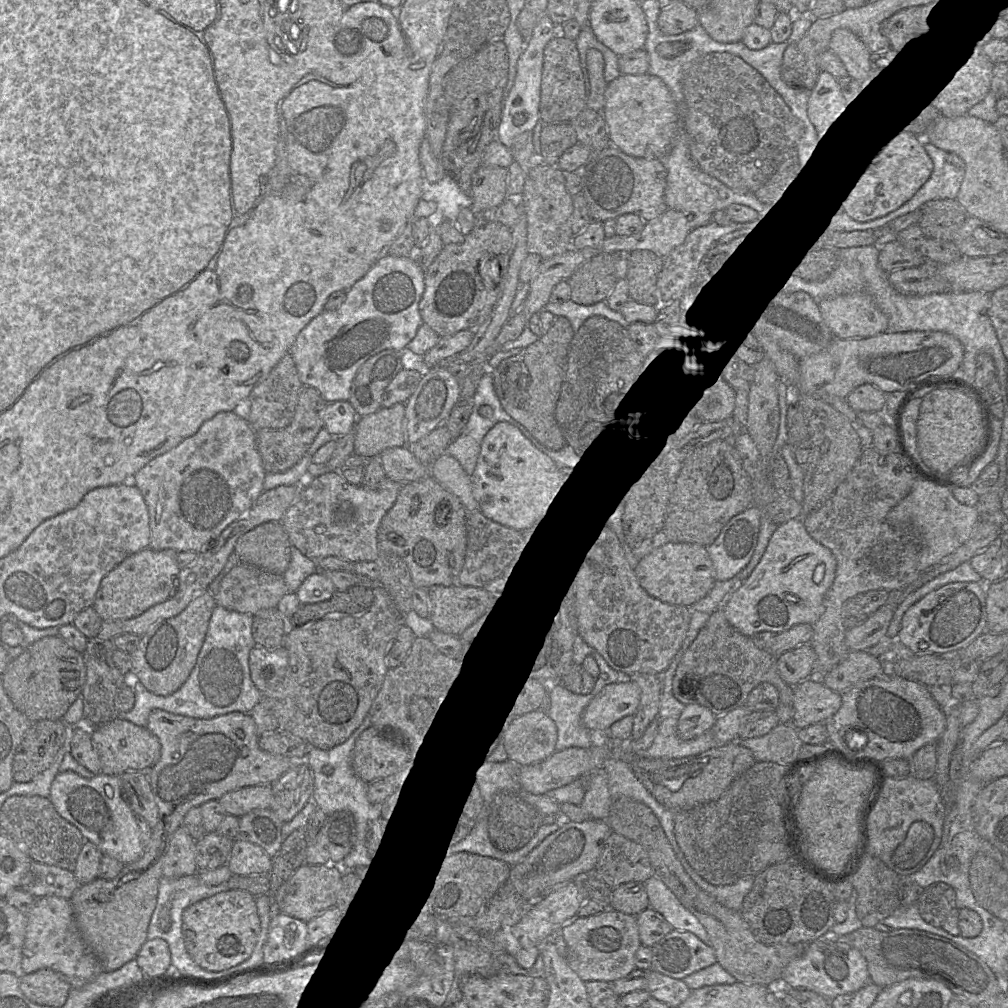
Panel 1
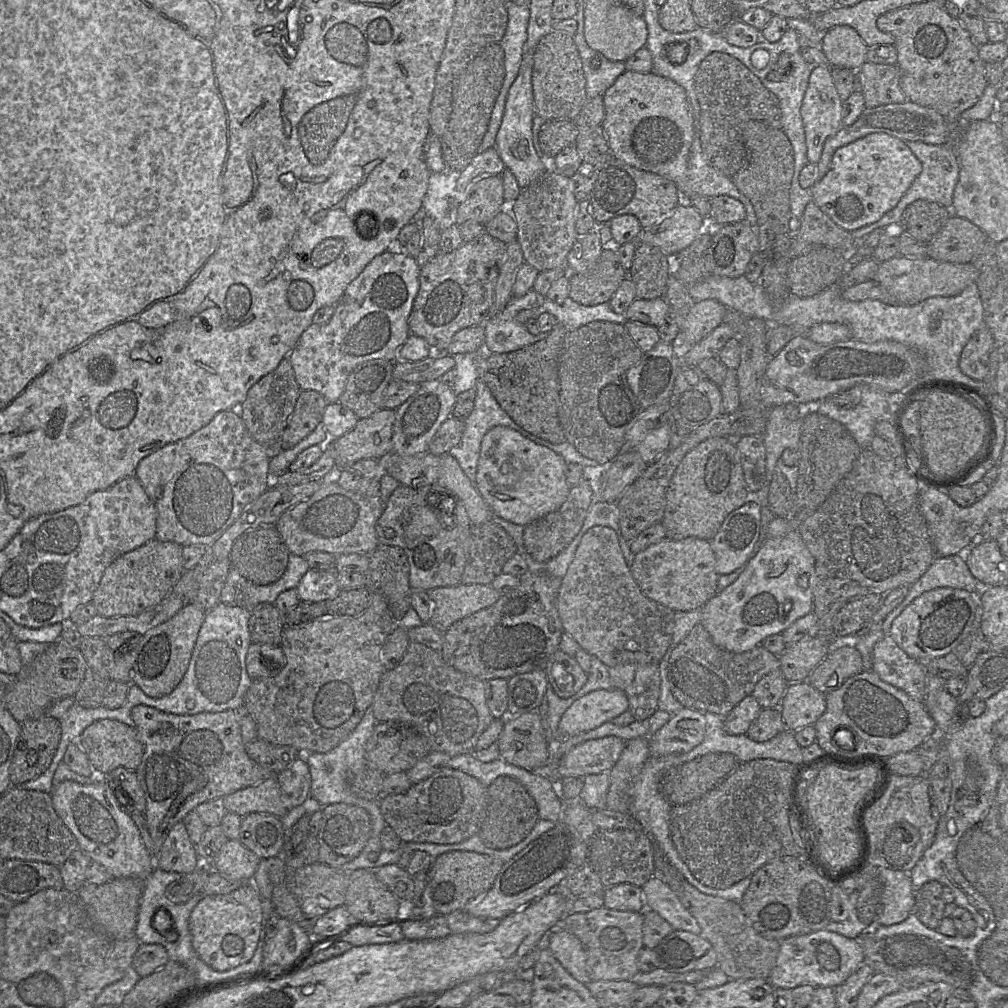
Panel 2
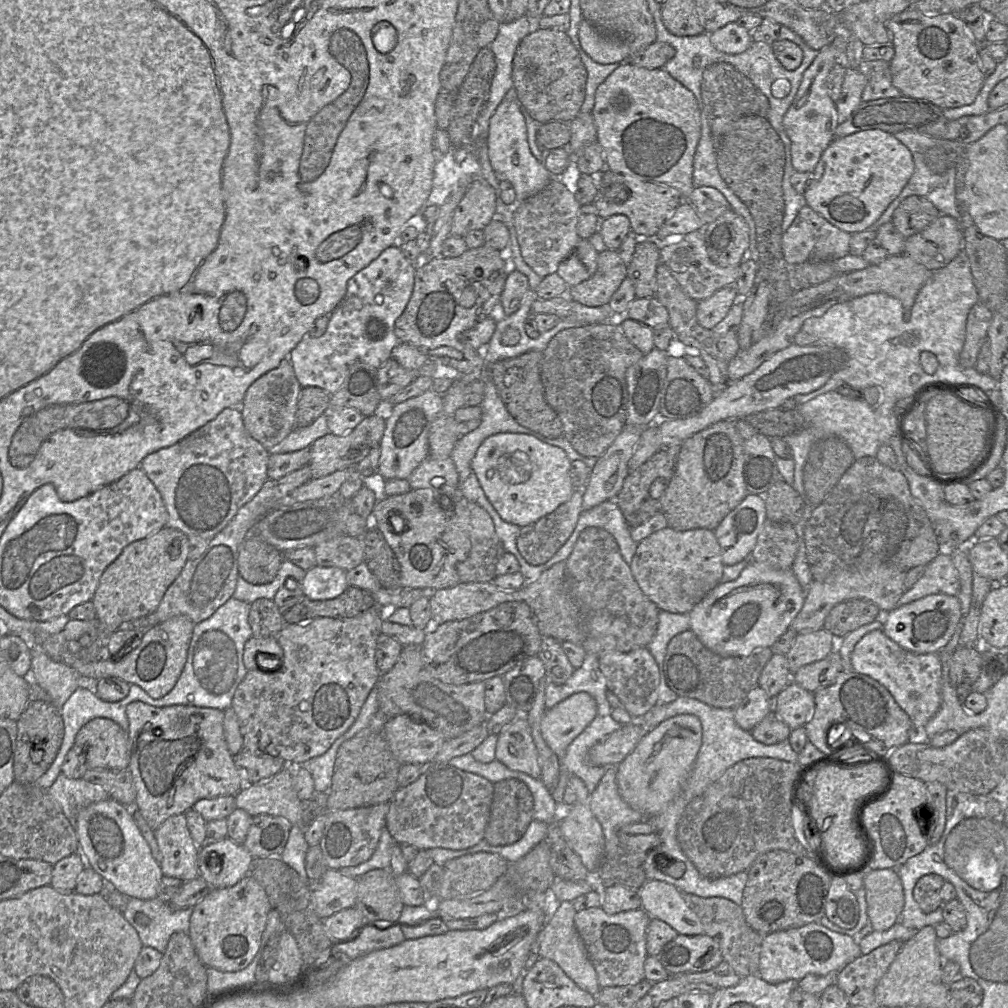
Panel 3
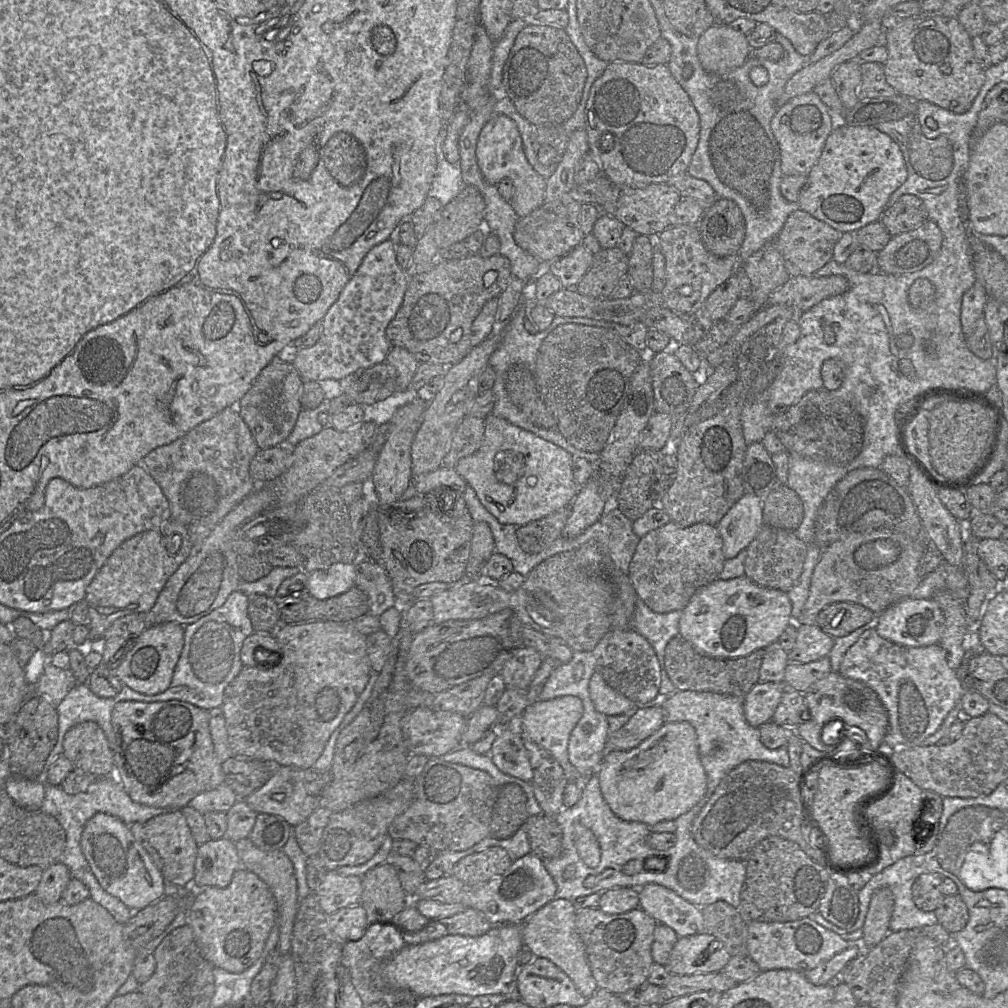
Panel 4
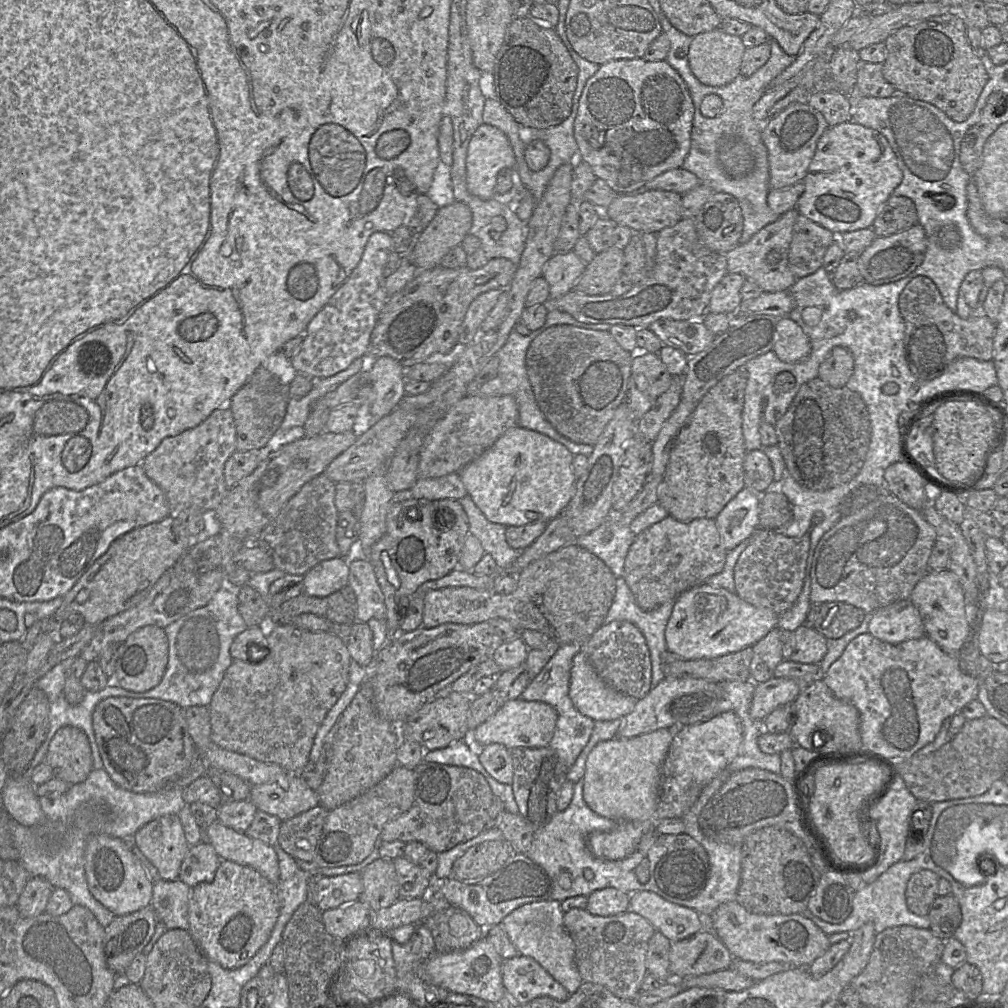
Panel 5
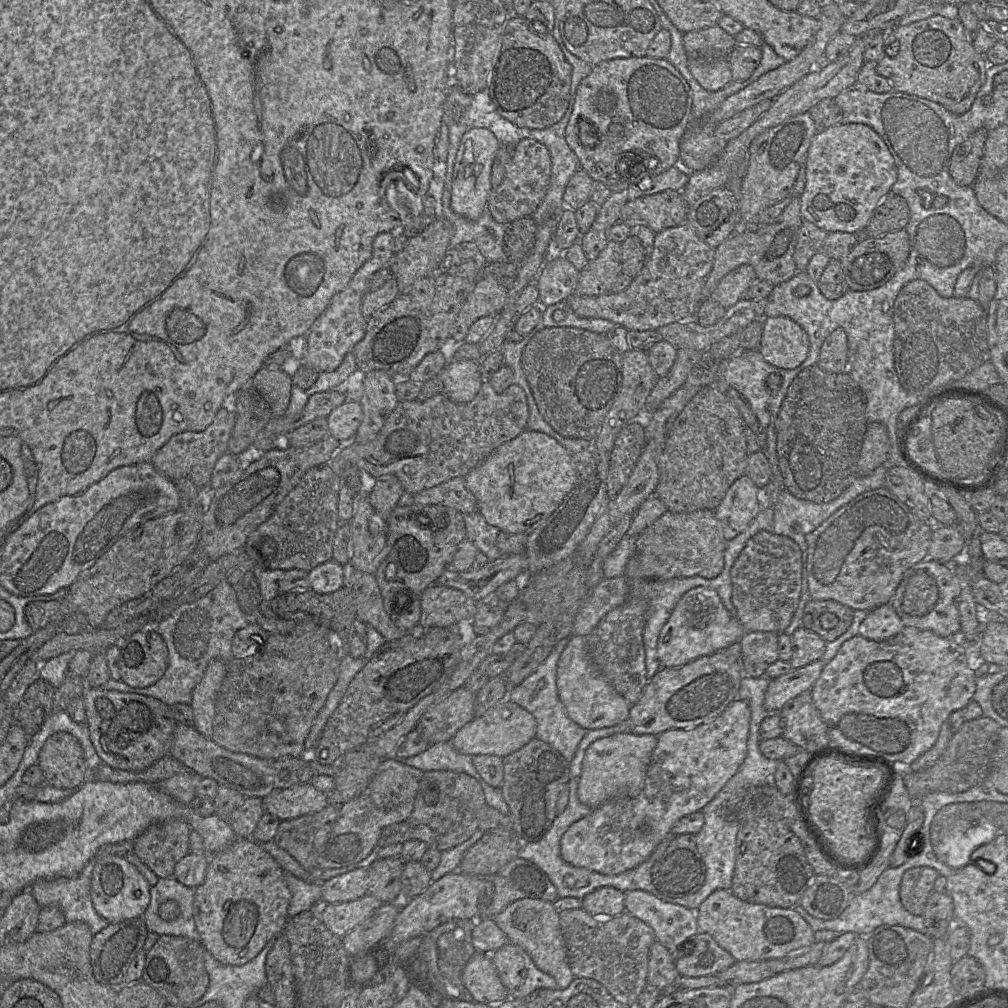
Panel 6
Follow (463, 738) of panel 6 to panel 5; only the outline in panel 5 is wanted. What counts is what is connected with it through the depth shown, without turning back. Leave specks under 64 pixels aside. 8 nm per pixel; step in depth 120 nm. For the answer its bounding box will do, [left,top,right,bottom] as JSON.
[470,698,557,749]

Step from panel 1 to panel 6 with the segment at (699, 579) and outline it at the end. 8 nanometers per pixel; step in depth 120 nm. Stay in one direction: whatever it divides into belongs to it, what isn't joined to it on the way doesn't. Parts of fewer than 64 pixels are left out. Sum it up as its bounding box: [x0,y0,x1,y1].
[635,510,726,580]

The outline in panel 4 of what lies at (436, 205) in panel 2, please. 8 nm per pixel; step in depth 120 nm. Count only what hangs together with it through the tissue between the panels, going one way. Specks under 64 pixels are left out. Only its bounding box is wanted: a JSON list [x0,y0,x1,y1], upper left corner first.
[428,127,466,207]

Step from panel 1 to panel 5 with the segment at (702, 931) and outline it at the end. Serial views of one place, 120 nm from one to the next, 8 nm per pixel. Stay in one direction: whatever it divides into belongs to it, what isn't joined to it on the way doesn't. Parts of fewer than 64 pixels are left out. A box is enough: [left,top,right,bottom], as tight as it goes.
[629,891,702,942]

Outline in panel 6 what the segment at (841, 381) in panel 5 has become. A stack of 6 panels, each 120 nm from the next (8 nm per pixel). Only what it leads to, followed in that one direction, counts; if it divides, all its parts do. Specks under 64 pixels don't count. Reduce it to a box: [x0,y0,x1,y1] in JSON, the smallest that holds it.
[817,328,849,373]

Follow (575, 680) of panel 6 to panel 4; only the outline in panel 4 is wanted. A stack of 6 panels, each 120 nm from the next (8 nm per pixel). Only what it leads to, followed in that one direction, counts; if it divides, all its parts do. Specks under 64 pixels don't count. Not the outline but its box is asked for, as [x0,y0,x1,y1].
[589,670,637,716]

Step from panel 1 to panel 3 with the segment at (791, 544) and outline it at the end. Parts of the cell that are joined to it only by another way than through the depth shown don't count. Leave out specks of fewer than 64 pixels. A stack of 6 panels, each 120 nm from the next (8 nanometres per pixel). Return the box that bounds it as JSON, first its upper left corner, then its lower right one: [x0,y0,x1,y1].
[689,560,805,656]

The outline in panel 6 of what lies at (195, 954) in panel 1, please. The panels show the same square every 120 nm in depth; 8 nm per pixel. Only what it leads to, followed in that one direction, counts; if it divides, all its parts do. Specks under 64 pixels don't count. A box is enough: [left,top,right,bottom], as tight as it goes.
[193,839,291,966]

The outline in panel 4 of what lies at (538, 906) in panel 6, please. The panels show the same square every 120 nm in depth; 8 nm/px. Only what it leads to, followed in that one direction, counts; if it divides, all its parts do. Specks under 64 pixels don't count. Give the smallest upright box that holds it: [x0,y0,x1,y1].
[521,898,598,998]

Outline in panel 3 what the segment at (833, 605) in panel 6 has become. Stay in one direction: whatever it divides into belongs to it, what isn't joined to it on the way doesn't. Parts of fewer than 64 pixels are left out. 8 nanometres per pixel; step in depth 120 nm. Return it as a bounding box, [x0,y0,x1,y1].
[823,599,882,637]

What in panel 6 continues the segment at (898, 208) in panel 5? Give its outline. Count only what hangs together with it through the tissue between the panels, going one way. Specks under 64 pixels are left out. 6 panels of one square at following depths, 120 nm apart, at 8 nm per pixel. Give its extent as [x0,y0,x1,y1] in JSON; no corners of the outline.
[865,191,910,237]

